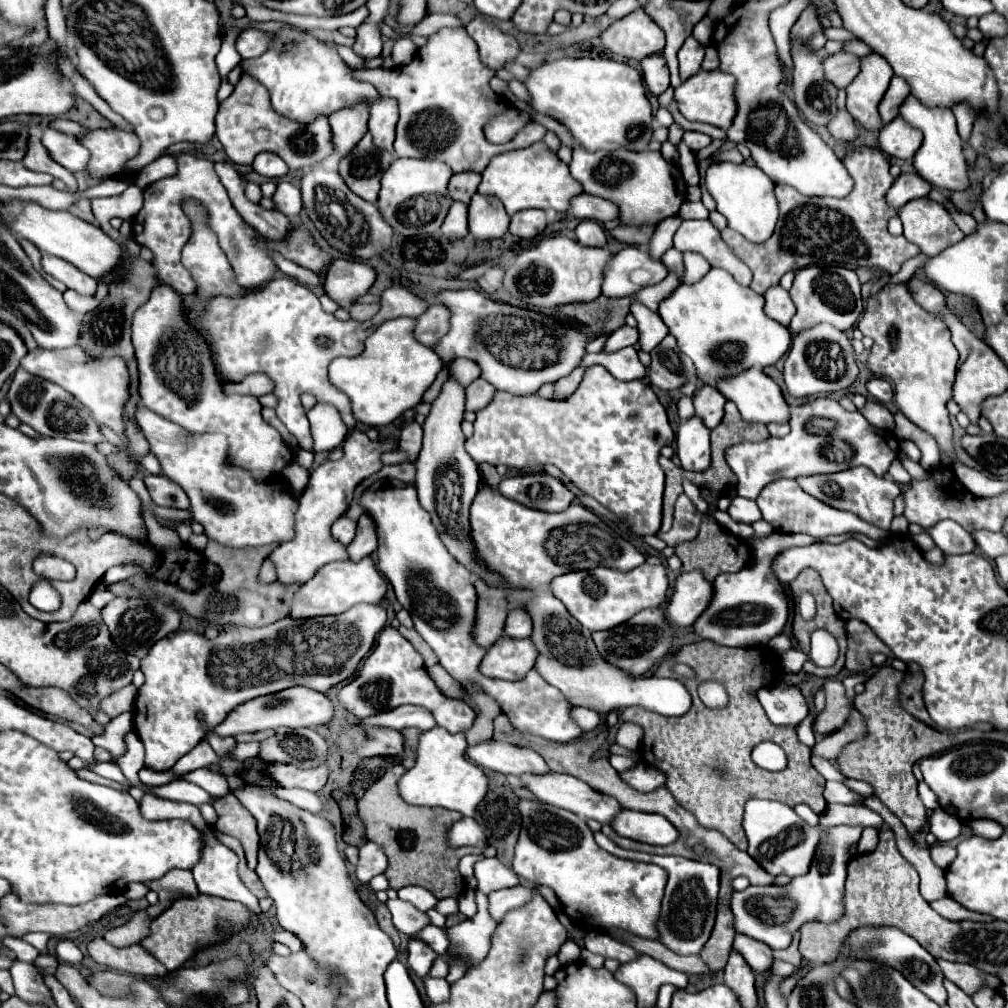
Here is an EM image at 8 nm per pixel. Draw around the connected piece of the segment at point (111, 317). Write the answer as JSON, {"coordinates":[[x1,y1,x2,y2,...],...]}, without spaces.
{"coordinates":[[133,238,127,244,127,254,131,256,131,270,125,274,123,282,113,282,109,284,109,296,99,304,97,310,89,312,83,316,83,334,79,338,79,344,89,356,95,358,123,358,129,366,135,362,133,356,133,346,131,346,131,320,135,316,135,312,149,300,151,290,157,286,157,278,153,278,153,266,149,266,149,262,139,260,139,250,141,246,133,242]]}

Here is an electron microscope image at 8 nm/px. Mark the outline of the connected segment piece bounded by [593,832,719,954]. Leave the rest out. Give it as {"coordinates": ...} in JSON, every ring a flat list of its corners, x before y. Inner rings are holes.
{"coordinates":[[595,832,595,842,611,852,613,856,627,858,627,860,641,860,641,862,651,862,667,870,669,880,667,888,663,894,661,902,661,914,657,920,657,932,659,932,659,942,673,950,675,954,699,954,705,942,709,940,713,922,715,922,715,906,717,906,717,892,719,892,719,870,717,866,709,862,699,862,699,860,687,860,681,856,655,856,655,854,645,854,645,852,633,852,633,850,623,850,617,844,613,844,607,836,601,832]]}

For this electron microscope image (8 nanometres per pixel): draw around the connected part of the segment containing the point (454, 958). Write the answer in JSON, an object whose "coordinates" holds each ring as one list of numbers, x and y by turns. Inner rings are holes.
{"coordinates":[[477,890,475,898,477,898,479,912,457,926,445,928,449,938,449,948,447,948,449,974,445,980,449,984,463,978,469,968,475,968,487,956,489,938,497,926,497,922,489,918,487,896]]}

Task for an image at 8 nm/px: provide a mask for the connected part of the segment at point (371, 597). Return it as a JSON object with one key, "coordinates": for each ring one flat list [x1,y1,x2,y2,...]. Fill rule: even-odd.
{"coordinates":[[363,558,361,562,331,562,325,564,317,574,305,582,293,596,289,618,315,618,315,616,333,616,343,614,355,604,379,604,385,596,387,582,383,574,375,568,371,558]]}

